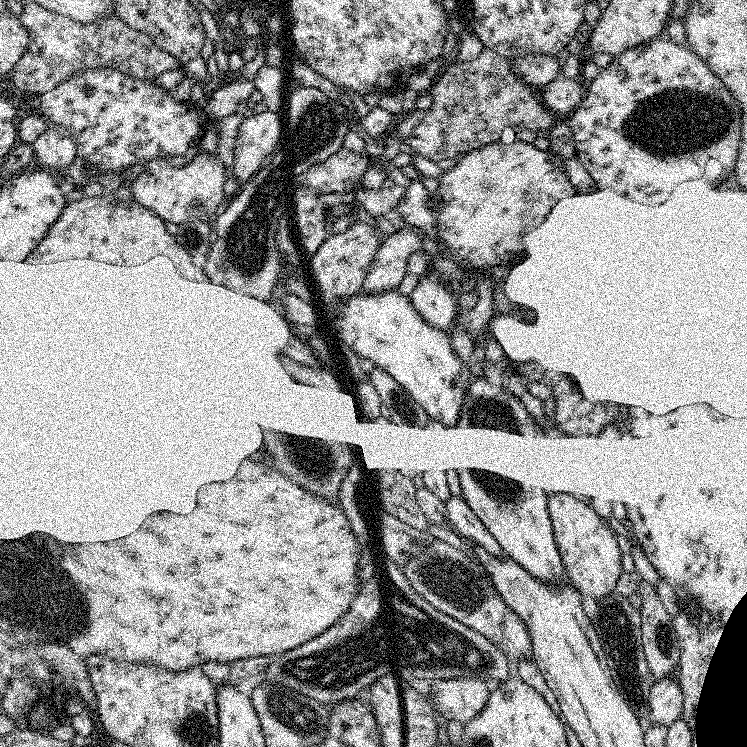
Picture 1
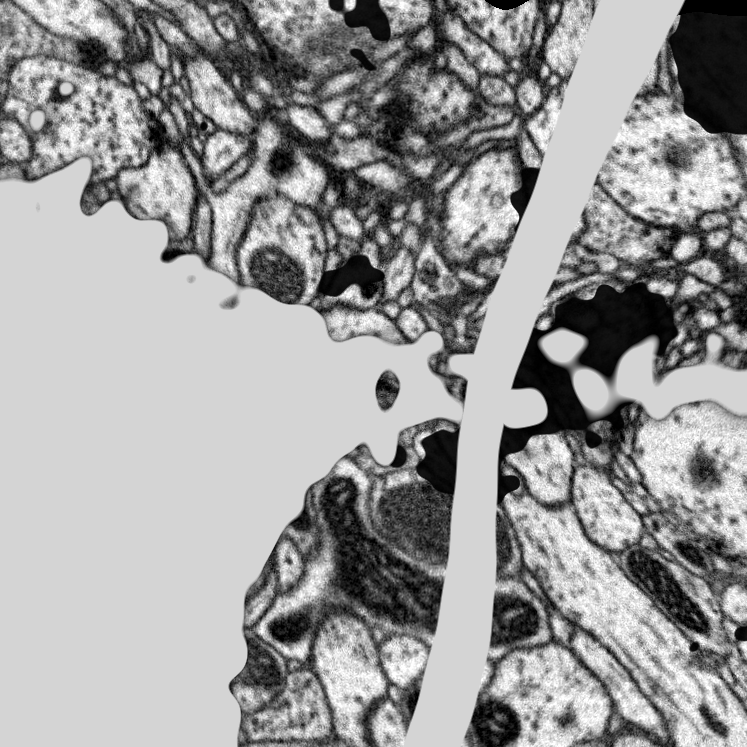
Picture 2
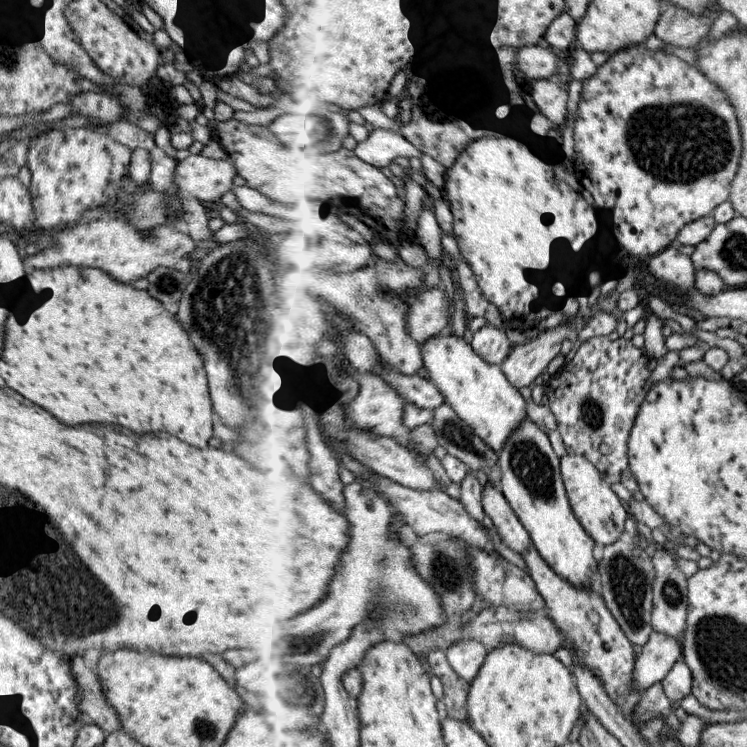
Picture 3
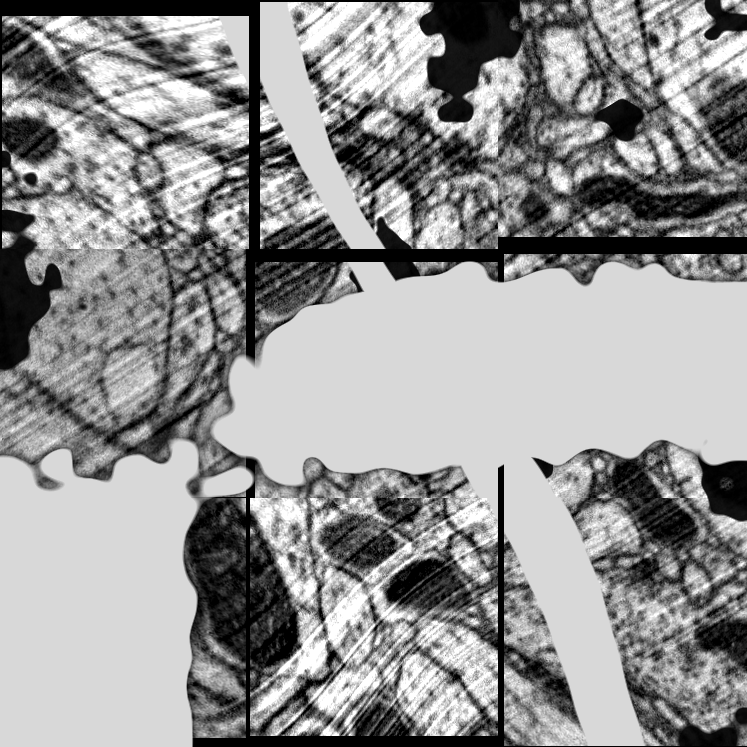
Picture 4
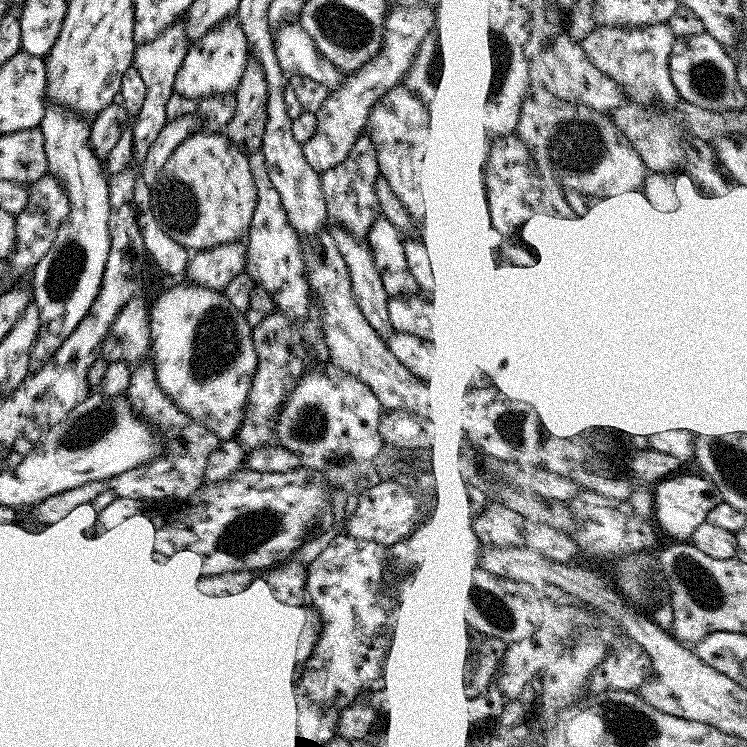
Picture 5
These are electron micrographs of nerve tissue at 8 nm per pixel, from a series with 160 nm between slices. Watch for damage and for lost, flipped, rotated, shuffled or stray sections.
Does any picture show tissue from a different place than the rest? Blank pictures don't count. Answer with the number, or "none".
5

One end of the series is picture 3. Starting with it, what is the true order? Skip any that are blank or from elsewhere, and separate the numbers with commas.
3, 1, 2, 4

